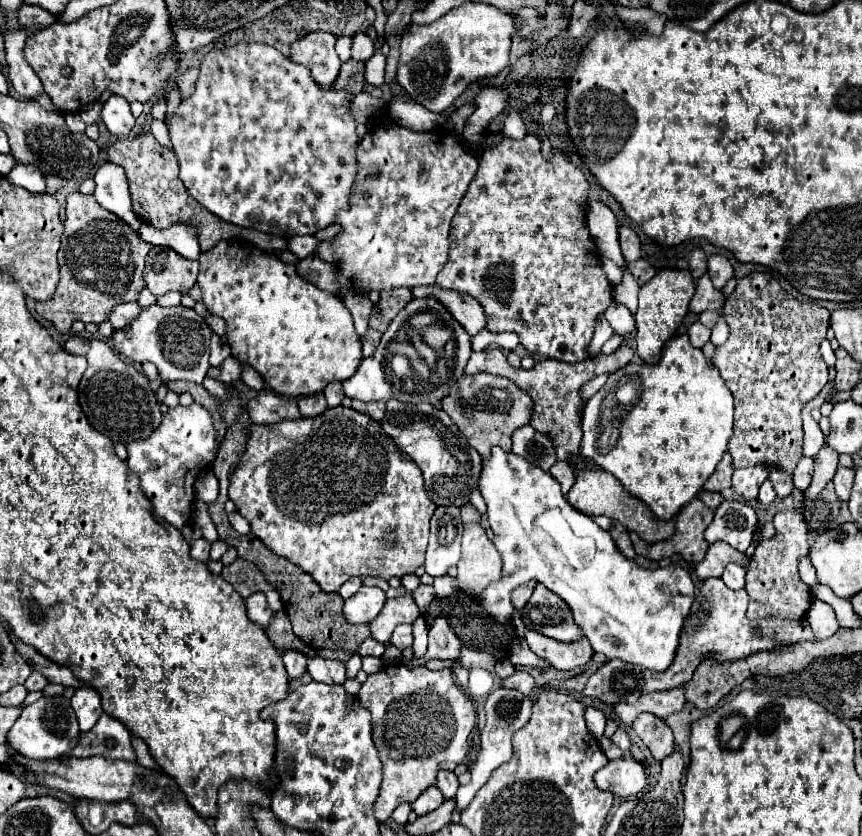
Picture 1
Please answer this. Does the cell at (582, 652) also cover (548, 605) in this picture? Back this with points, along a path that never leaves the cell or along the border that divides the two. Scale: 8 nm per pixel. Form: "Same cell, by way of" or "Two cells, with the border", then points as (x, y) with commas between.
Two cells, with the border (528, 629), (540, 632), (542, 635), (548, 636), (549, 638), (554, 638), (555, 640), (561, 642), (575, 641), (579, 640), (579, 638), (582, 637)

